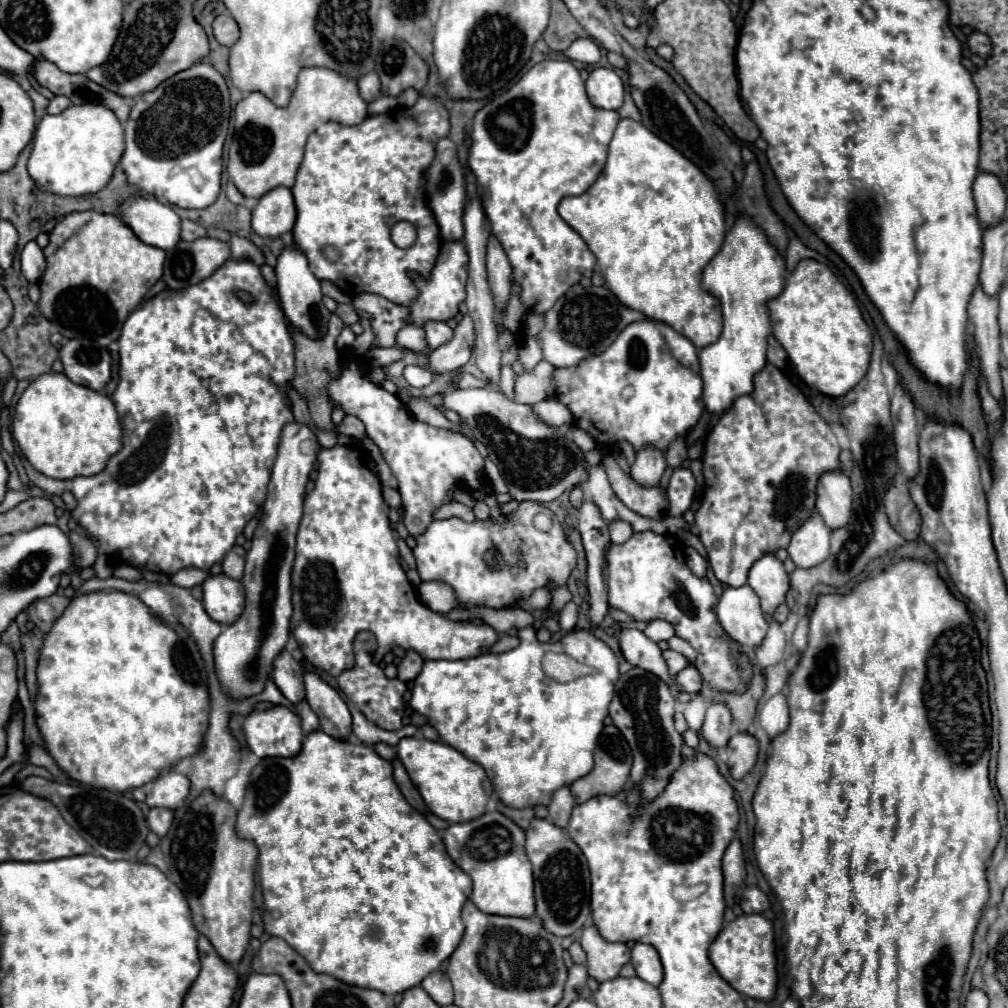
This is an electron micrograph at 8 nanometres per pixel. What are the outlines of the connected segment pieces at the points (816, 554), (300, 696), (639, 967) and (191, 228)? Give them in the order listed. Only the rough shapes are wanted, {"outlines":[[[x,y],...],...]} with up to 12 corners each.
{"outlines":[[[814,512],[794,534],[788,556],[812,568],[830,554],[830,530]],[[286,650],[272,680],[292,704],[304,700],[304,670]],[[636,942],[632,964],[648,984],[662,982],[662,964],[654,946]],[[190,220],[182,222],[182,240],[204,238],[206,228]]]}

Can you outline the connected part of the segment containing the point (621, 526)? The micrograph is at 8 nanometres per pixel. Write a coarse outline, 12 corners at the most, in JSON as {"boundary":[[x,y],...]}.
{"boundary":[[624,520],[610,522],[608,532],[614,544],[622,544],[634,534]]}

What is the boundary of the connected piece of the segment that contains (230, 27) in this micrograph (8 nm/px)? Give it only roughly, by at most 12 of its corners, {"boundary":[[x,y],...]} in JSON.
{"boundary":[[228,12],[214,20],[216,40],[224,46],[240,38],[240,28]]}

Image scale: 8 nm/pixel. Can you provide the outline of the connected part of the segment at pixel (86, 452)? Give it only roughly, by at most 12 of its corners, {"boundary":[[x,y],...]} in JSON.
{"boundary":[[40,374],[12,436],[38,472],[98,474],[122,448],[112,400]]}

